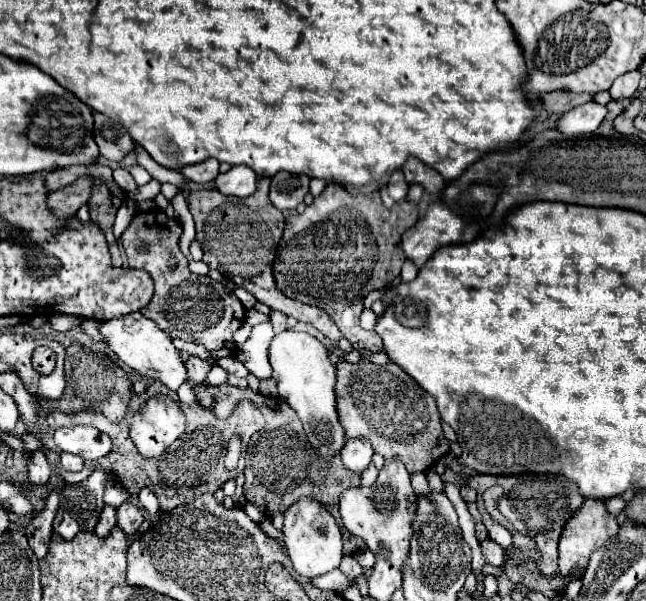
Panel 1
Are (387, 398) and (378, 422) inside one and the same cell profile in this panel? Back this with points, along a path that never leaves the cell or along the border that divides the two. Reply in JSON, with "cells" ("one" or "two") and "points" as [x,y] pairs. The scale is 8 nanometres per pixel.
{"cells":"one","points":[[380,407]]}

